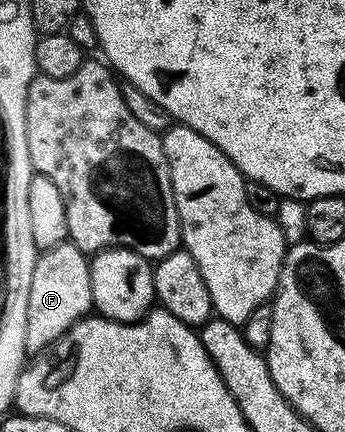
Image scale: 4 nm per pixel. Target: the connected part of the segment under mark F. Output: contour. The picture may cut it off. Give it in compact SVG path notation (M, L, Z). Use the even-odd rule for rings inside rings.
M64 241L40 250L37 265L33 265L33 282L29 288L29 321L25 325L28 348L43 349L54 344L78 319L92 310L90 272L88 252L77 249L73 242Z

